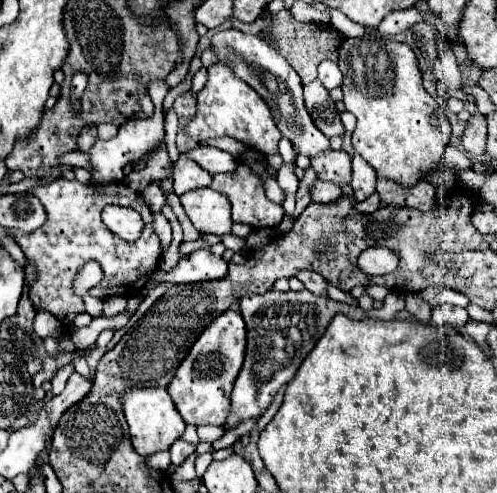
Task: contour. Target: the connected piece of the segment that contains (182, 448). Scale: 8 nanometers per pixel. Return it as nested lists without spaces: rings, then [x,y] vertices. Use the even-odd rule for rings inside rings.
[[[177,440],[177,442],[171,446],[171,464],[173,464],[173,466],[179,466],[193,450],[195,450],[195,444],[187,444],[187,442],[183,442],[183,440]]]

